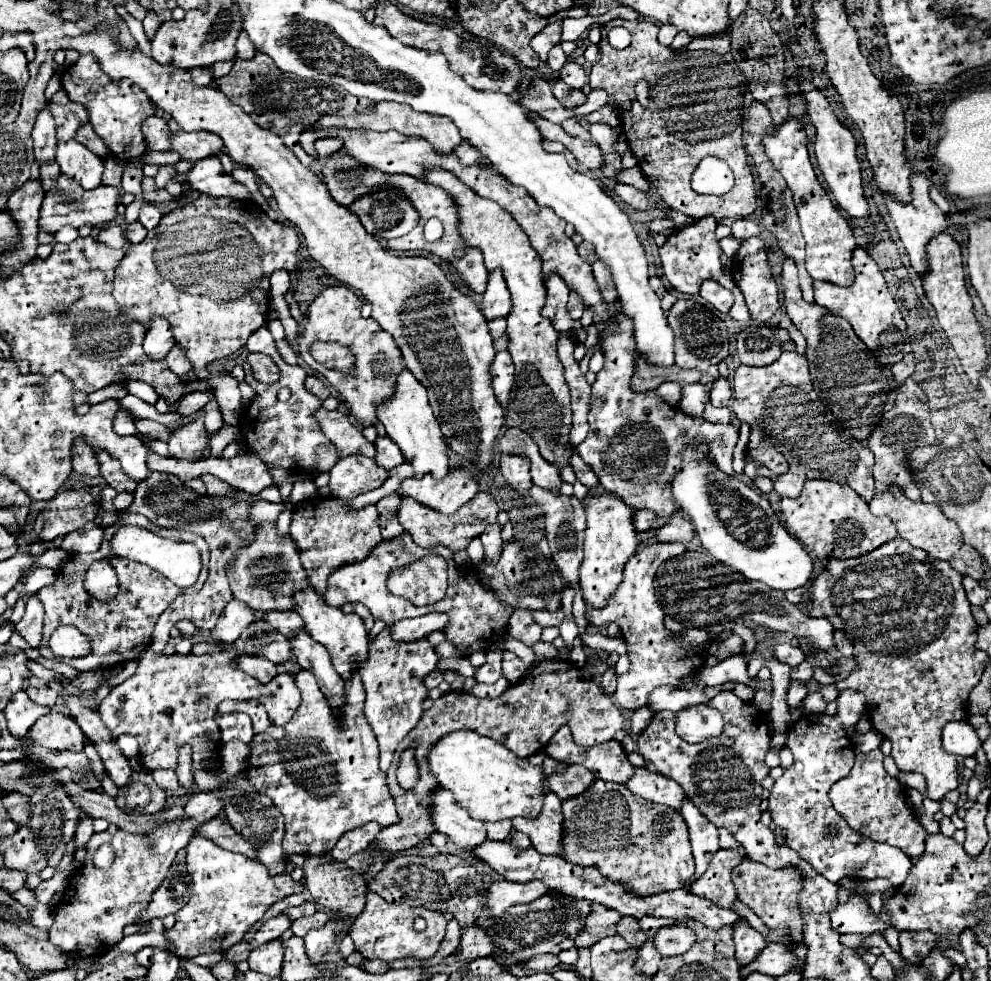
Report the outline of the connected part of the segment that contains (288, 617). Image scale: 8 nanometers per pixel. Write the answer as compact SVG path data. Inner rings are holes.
M270 611L264 615L264 621L270 623L272 629L290 639L296 637L300 629L304 629L304 621L296 611Z

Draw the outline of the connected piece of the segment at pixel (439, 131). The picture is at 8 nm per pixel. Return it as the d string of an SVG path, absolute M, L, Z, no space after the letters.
M374 103L374 111L370 113L358 113L358 115L348 115L348 117L334 117L334 115L324 115L318 123L316 123L316 129L318 129L318 137L324 139L324 131L328 129L374 129L374 131L400 131L404 135L416 135L416 137L422 137L422 139L428 139L436 151L440 153L452 153L454 147L458 143L462 143L460 139L460 133L458 133L458 127L450 121L450 119L444 119L440 115L424 115L424 113L418 113L418 111L412 111L412 107L404 107L400 103Z

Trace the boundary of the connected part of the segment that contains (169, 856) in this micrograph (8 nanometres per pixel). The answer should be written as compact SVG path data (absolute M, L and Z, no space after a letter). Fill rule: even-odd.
M186 803L184 815L180 819L158 825L148 833L94 833L92 839L86 843L88 855L84 867L72 877L76 901L60 903L56 907L56 923L50 929L50 943L62 947L70 955L90 955L122 941L124 927L128 923L134 923L136 915L140 915L140 911L148 907L152 891L156 891L156 887L164 881L176 853L188 845L196 827L200 827L202 823L206 821L200 821L196 817L196 809L190 811ZM106 841L112 843L116 859L110 869L98 869L92 863L92 855L94 849Z

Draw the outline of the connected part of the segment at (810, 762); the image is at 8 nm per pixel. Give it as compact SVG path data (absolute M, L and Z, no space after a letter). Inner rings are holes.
M844 689L838 697L836 717L830 717L826 713L802 715L790 727L786 747L794 755L794 765L788 767L784 775L776 779L774 787L770 789L772 795L768 799L768 811L774 827L784 831L786 845L794 849L802 859L806 859L828 881L838 883L842 877L850 879L886 877L896 887L900 887L900 883L904 883L912 867L910 857L898 847L866 839L858 831L850 829L848 823L842 819L842 815L836 813L836 809L832 807L832 801L828 799L830 787L838 779L846 777L854 765L854 747L842 727L858 723L864 711L866 711L864 695L854 689ZM830 827L836 829L838 835L830 837L828 835Z

